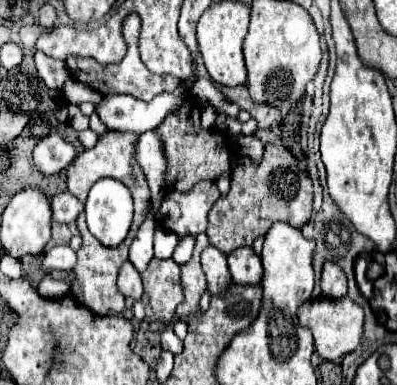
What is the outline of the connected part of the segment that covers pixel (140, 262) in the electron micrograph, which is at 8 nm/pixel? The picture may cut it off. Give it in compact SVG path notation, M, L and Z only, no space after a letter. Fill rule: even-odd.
M150 211L146 215L146 221L142 223L136 239L132 241L130 247L130 263L136 267L138 273L144 273L148 269L148 263L152 259L152 229L154 229L154 219L150 217Z

